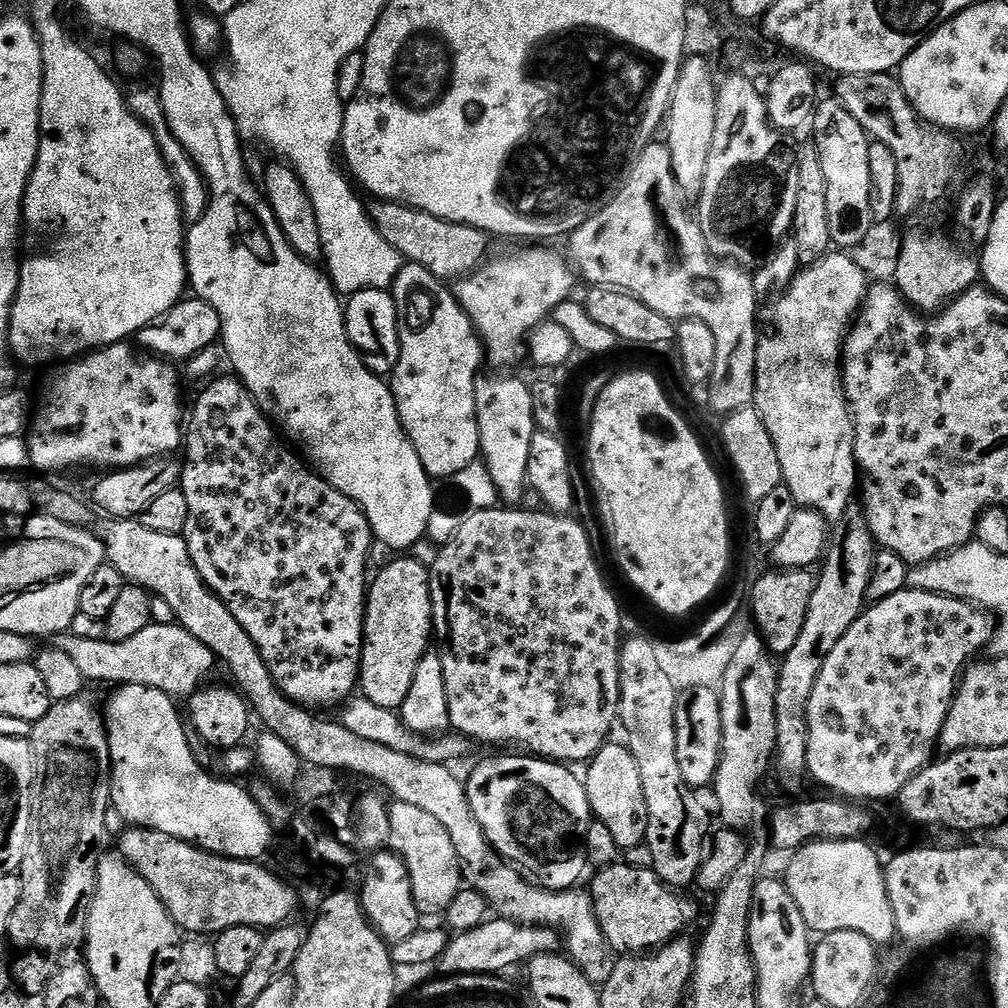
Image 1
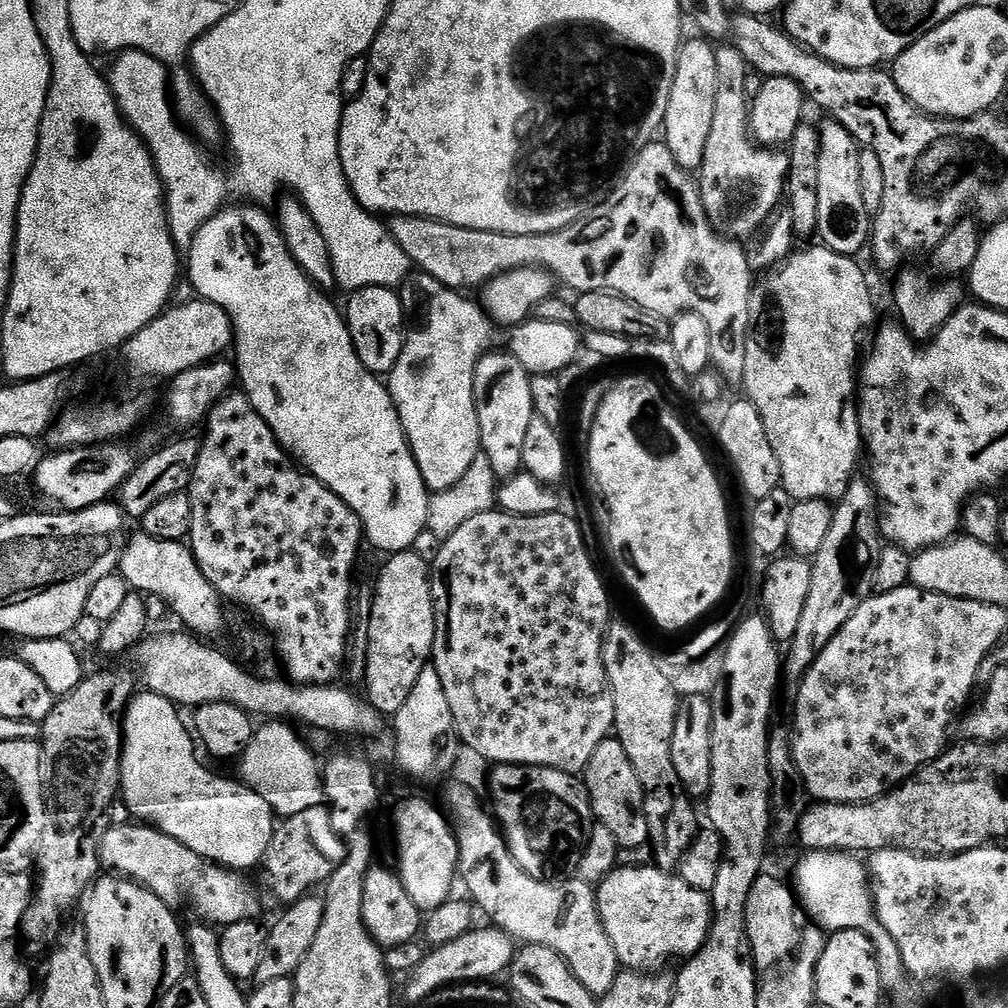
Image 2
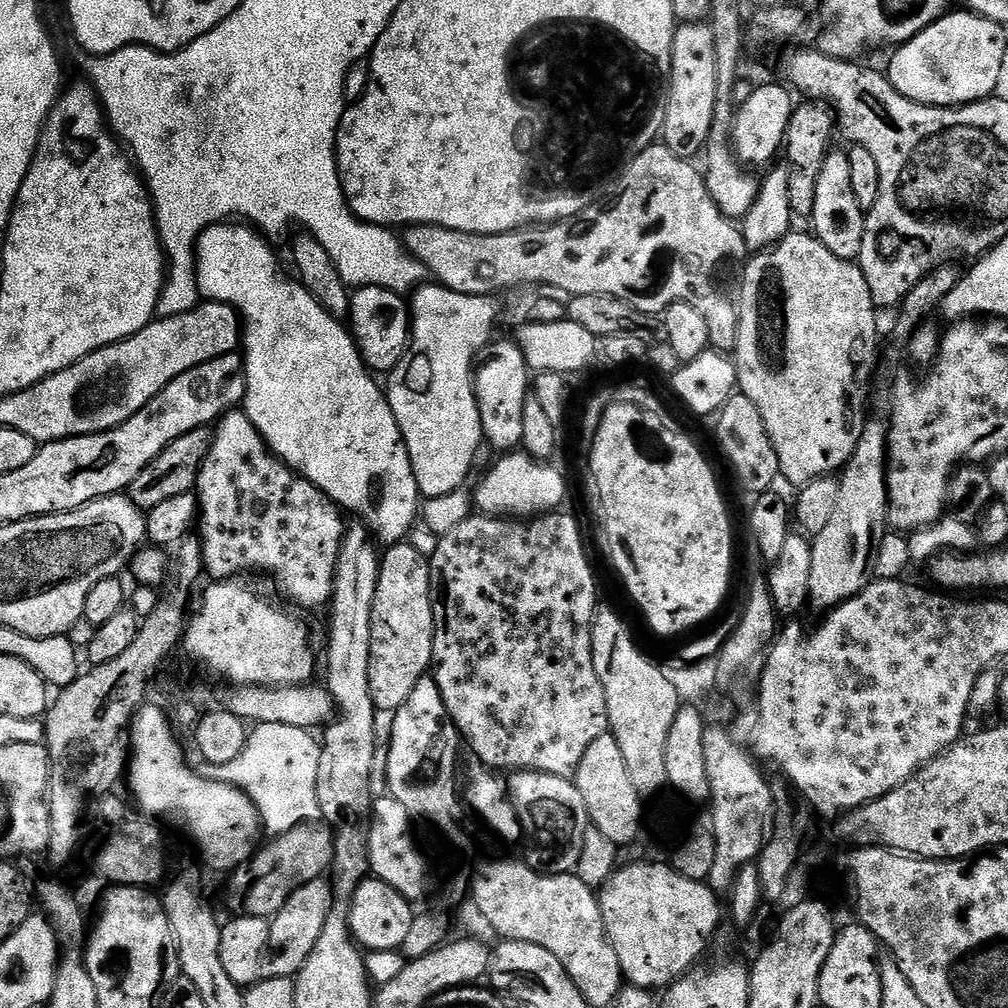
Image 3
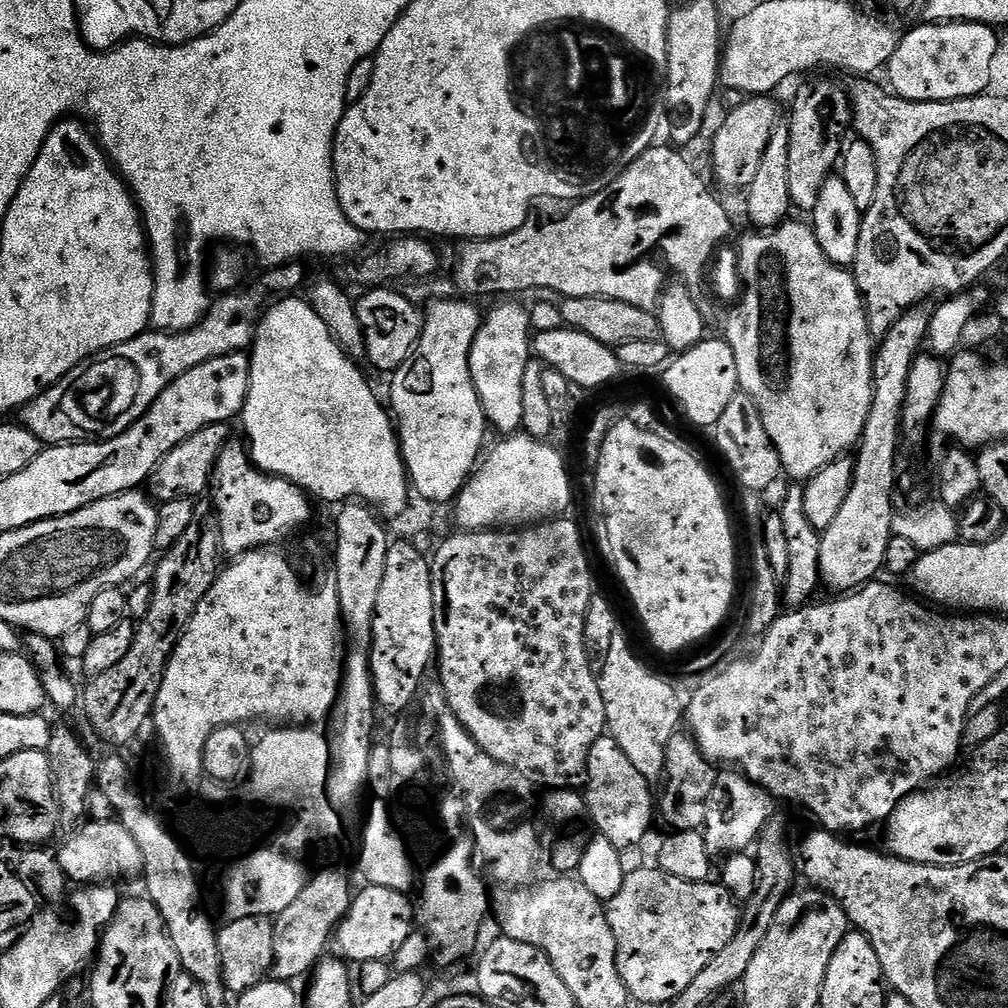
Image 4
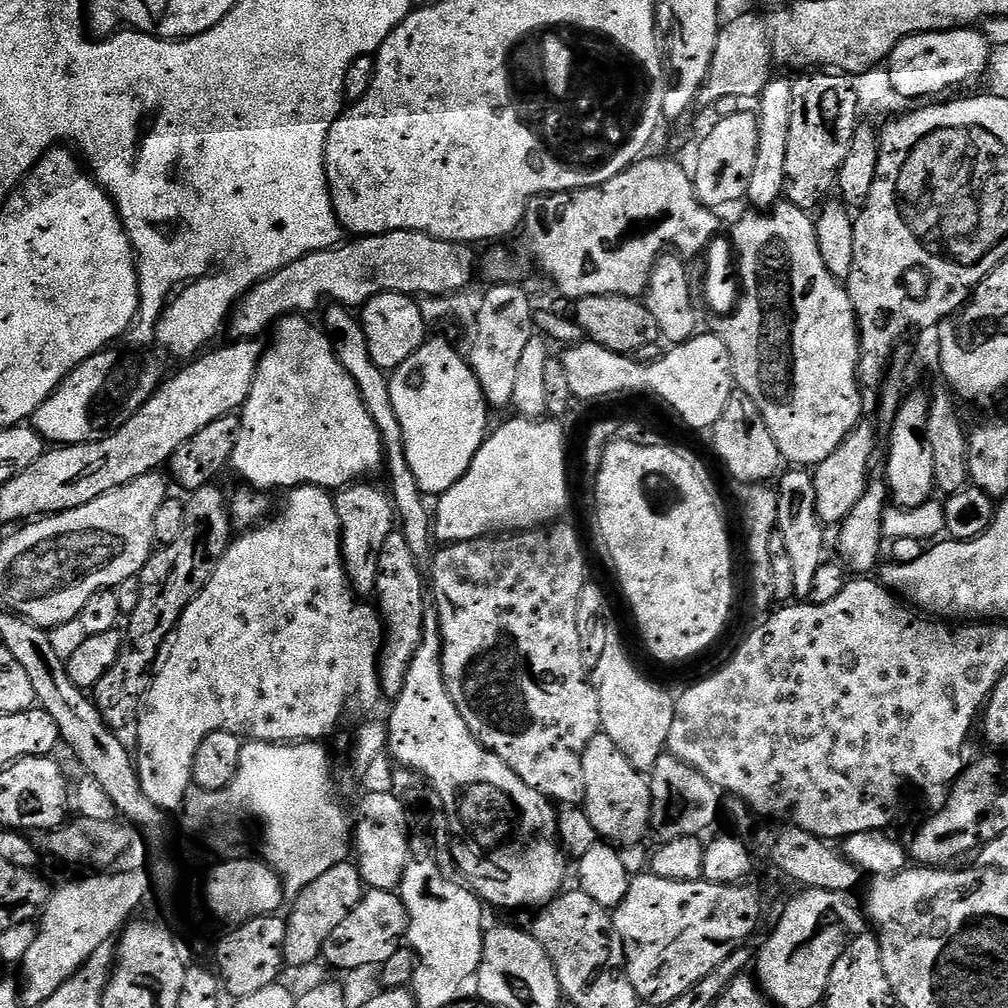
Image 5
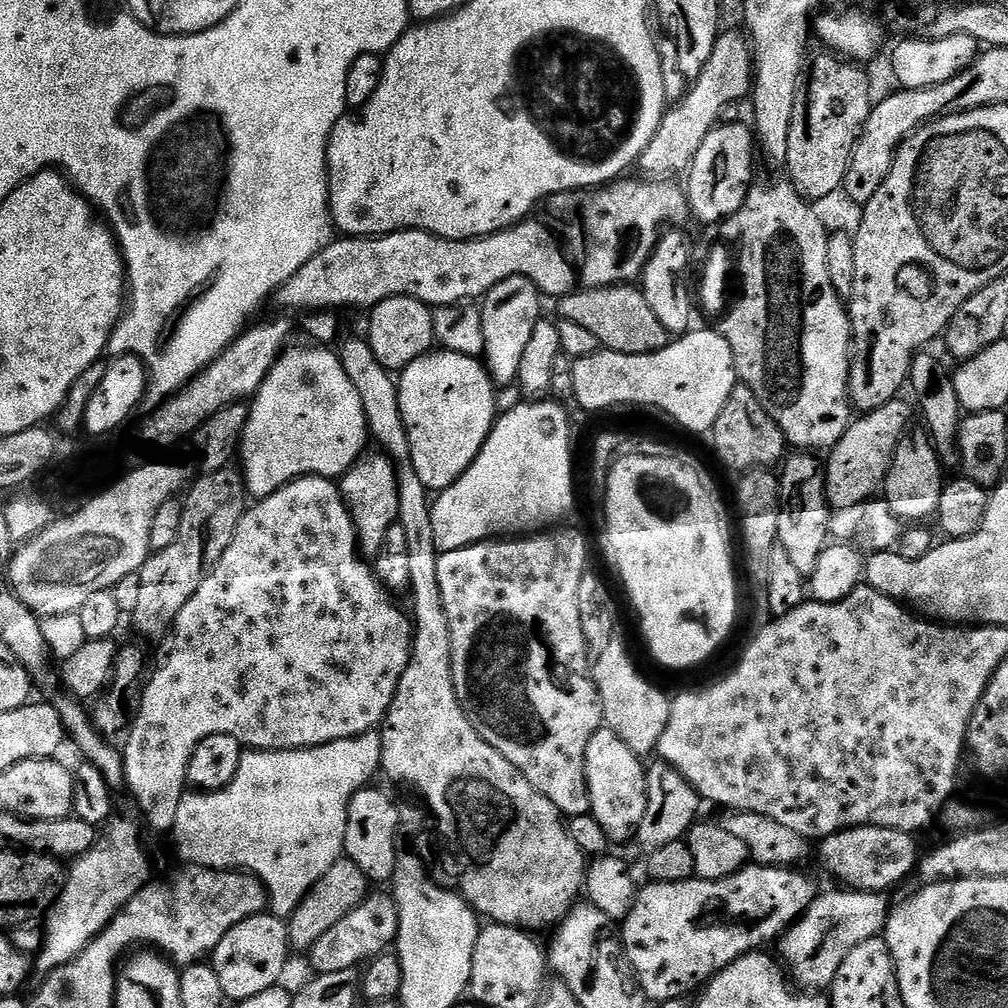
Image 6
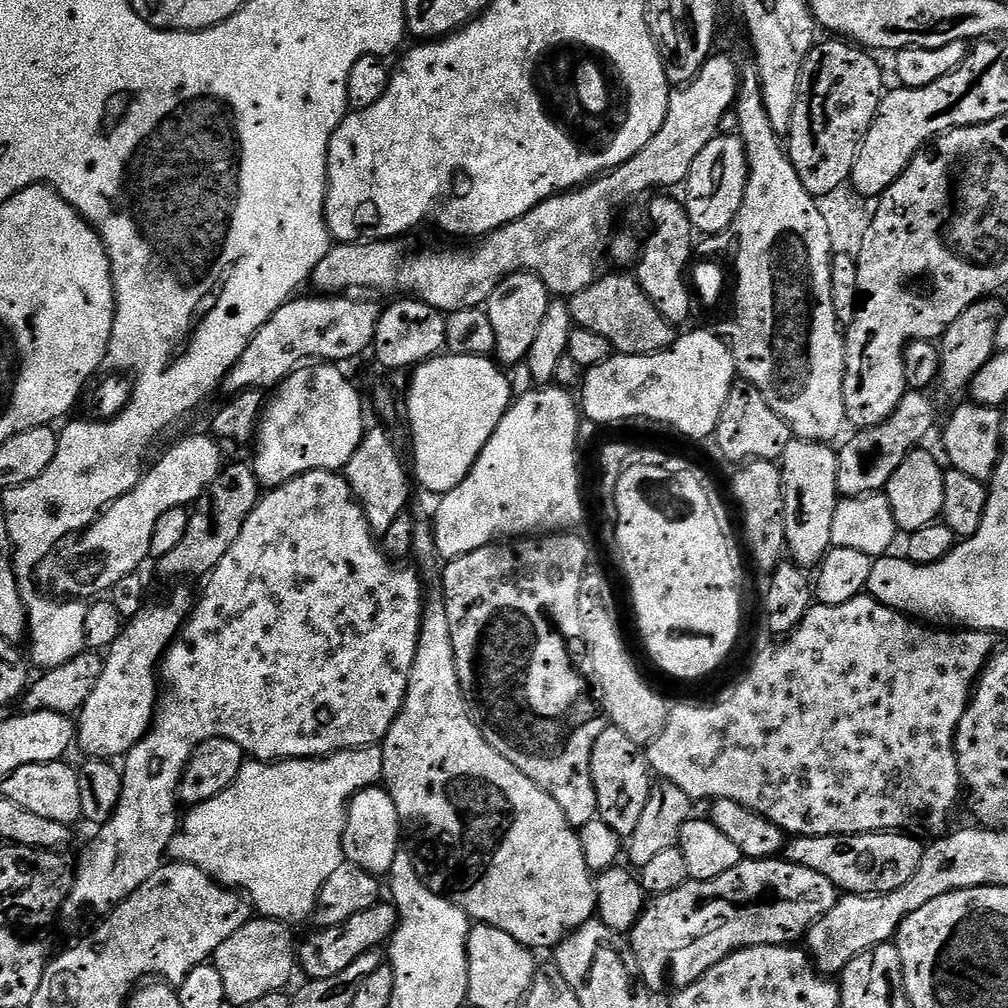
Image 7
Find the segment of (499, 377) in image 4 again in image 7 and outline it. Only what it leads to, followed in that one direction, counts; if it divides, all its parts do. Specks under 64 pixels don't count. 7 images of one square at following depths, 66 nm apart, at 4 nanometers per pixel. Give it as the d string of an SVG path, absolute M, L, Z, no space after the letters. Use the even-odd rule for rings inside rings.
M516 272L507 276L498 286L498 290L490 294L486 311L497 339L494 356L501 365L516 364L519 360L520 363L527 361L528 351L534 343L534 337L538 335L549 299L550 293L546 286L529 272Z

